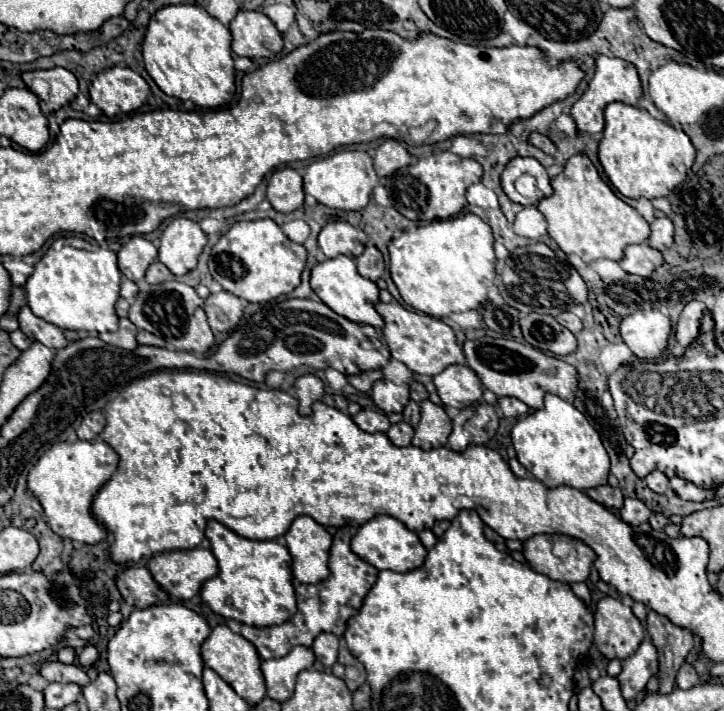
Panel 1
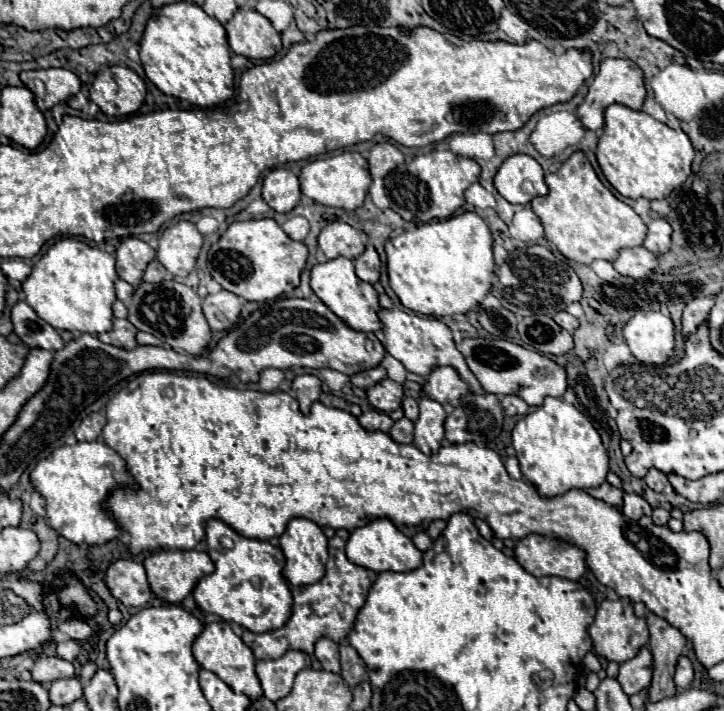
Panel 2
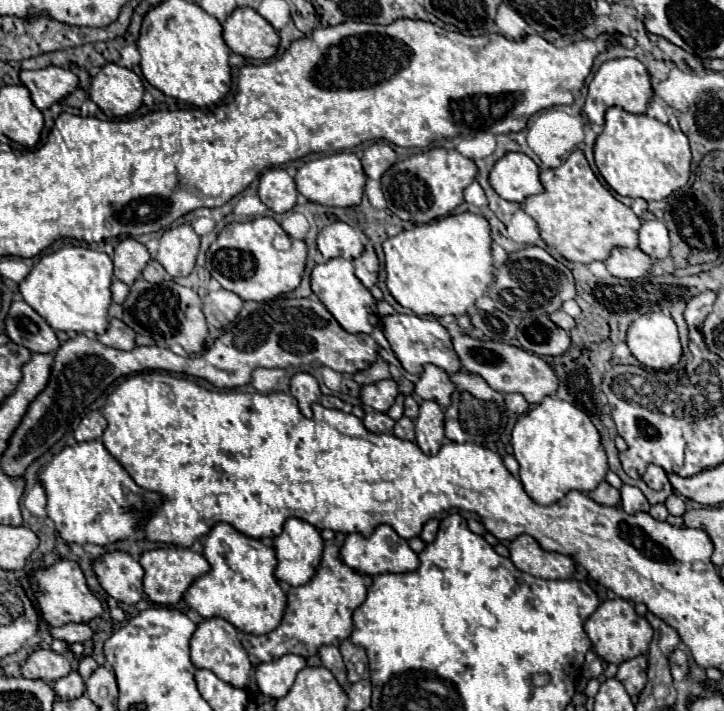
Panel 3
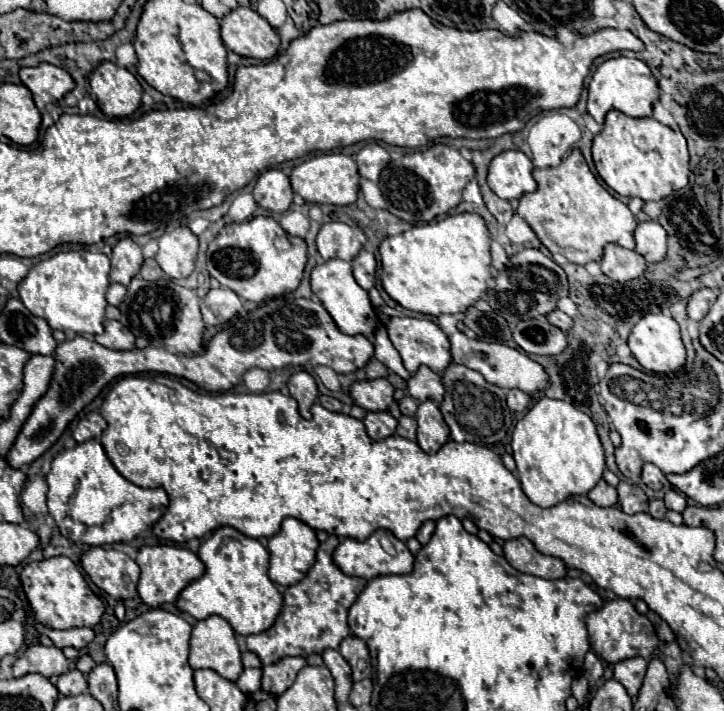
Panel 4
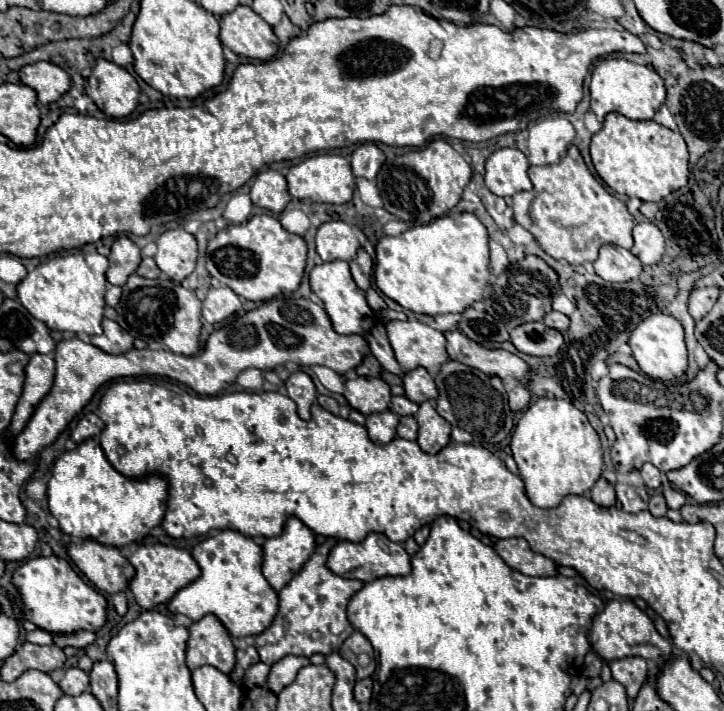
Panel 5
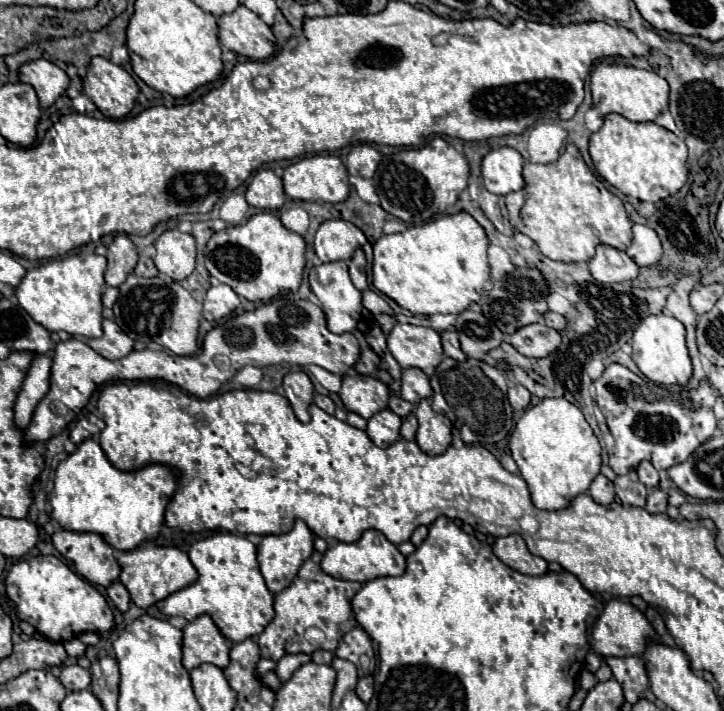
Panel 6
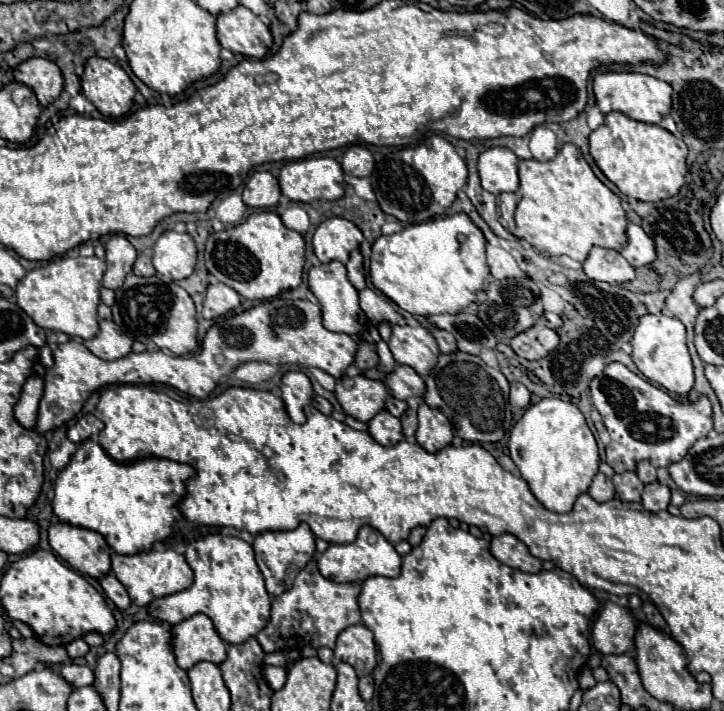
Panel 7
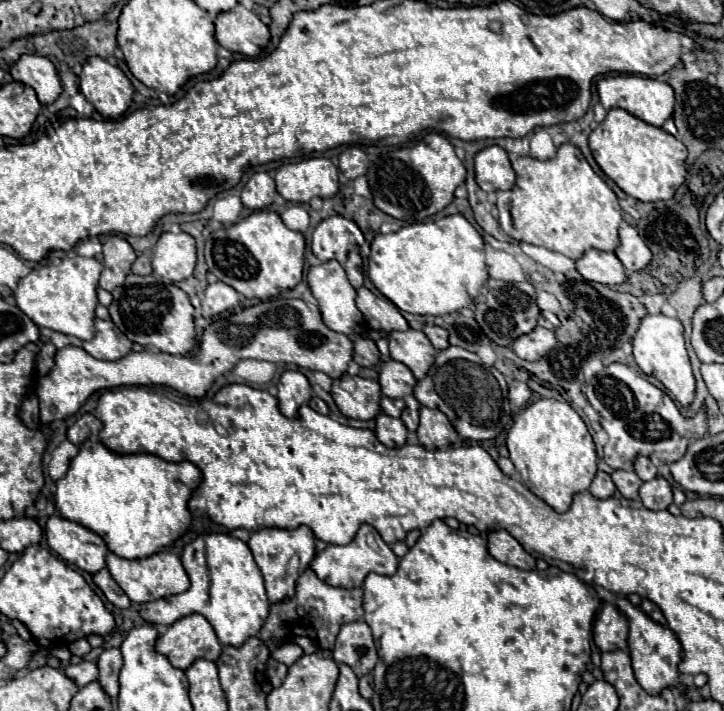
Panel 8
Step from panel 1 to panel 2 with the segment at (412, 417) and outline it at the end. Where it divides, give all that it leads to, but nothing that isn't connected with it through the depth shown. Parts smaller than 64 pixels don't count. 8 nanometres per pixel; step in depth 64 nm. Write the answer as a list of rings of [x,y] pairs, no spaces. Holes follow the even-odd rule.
[[[404,398],[402,400],[402,408],[404,408],[404,416],[412,422],[418,420],[418,402],[414,398]]]

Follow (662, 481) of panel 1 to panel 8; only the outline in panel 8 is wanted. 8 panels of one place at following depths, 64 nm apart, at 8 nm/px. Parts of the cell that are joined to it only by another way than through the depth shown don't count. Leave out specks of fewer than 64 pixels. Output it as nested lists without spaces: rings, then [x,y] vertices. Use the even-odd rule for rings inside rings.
[[[638,456],[634,462],[634,470],[642,480],[652,480],[656,476],[656,466],[646,456]]]

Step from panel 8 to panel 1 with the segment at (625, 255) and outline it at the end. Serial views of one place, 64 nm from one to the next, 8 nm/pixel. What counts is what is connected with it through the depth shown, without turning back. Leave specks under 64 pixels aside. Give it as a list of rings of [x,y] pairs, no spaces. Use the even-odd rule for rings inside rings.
[[[656,218],[652,224],[650,224],[650,238],[646,240],[648,242],[648,246],[650,248],[656,248],[656,250],[660,250],[660,252],[664,252],[666,248],[670,248],[672,246],[672,242],[674,242],[674,226],[672,226],[672,222],[670,222],[670,218]]]

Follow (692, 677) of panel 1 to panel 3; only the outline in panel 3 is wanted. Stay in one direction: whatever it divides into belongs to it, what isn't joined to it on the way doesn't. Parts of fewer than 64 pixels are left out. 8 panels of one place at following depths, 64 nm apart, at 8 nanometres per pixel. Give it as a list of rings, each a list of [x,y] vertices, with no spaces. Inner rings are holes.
[[[676,648],[676,652],[672,652],[672,656],[668,658],[670,660],[670,670],[672,670],[672,676],[674,680],[686,680],[688,678],[688,658],[686,658],[686,652]]]

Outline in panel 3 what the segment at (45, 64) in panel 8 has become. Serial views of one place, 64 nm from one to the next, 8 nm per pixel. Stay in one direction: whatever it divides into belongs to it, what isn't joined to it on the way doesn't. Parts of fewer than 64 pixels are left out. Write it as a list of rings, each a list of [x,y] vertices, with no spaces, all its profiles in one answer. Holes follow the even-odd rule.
[[[48,66],[40,70],[22,70],[20,80],[30,90],[32,100],[40,110],[66,98],[78,88],[78,78],[70,70],[58,66]]]

